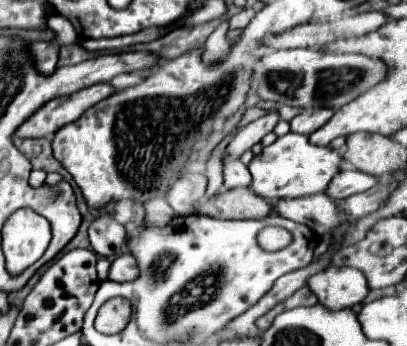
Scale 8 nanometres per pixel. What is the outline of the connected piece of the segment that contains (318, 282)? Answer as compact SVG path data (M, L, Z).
M329 266L307 280L311 292L329 310L343 310L361 304L369 292L363 272L355 268Z

